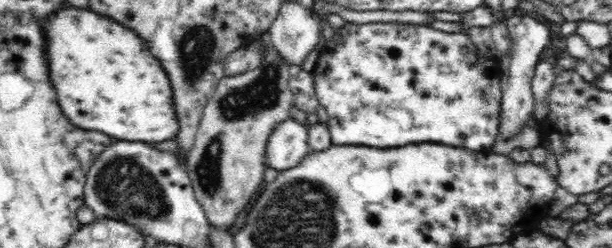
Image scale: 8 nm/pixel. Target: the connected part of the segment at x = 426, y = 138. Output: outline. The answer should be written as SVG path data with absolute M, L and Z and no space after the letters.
M346 22L344 26L334 30L332 38L326 41L318 64L311 73L315 79L316 97L319 98L324 110L327 110L331 141L336 146L352 144L352 146L392 148L392 146L406 146L406 144L418 144L418 142L436 142L436 144L473 151L489 152L498 140L501 124L500 102L502 100L499 64L497 59L488 58L480 52L465 32L448 33L416 24L351 24Z

